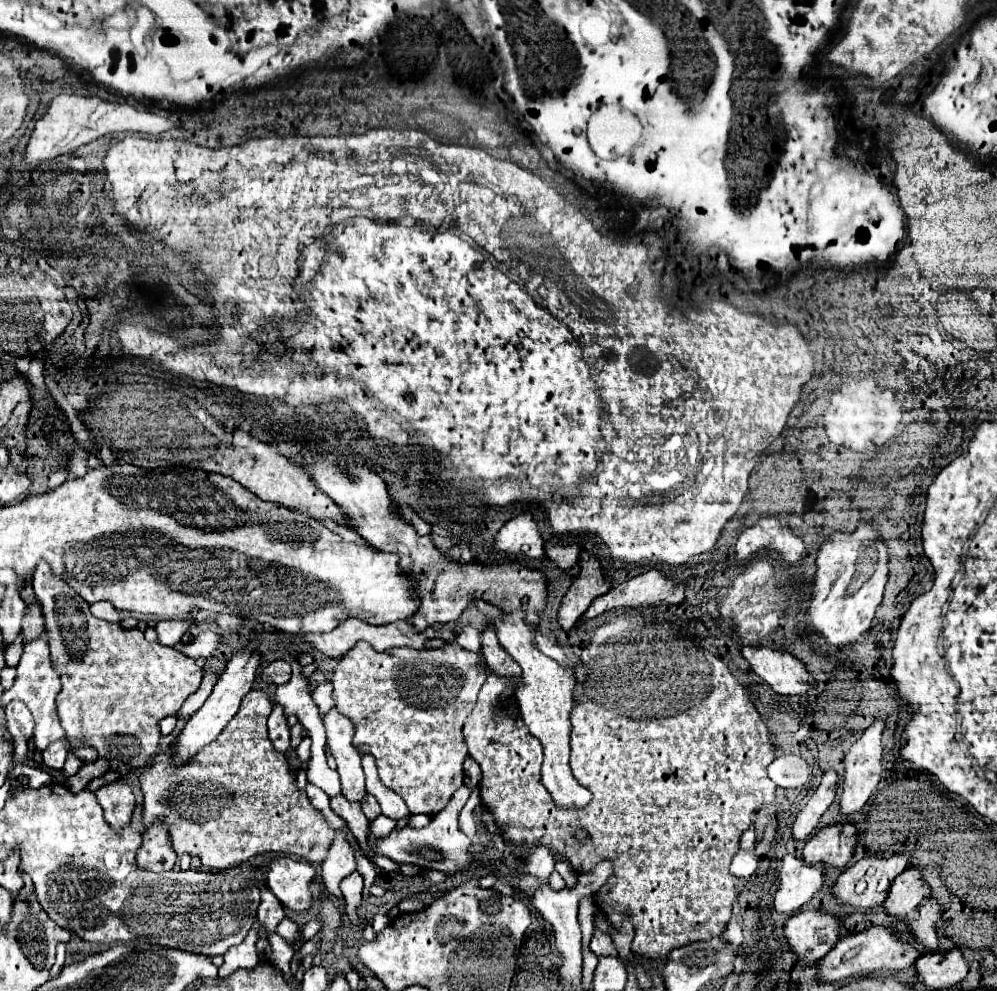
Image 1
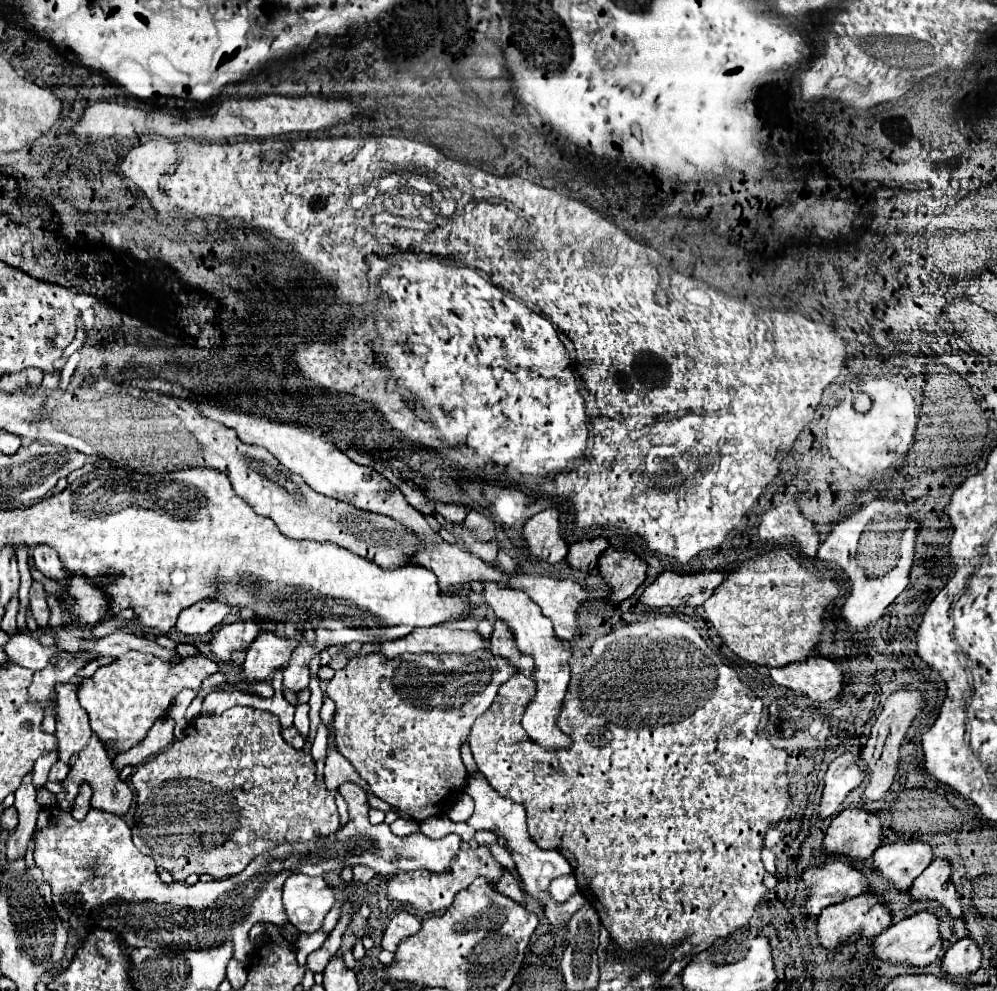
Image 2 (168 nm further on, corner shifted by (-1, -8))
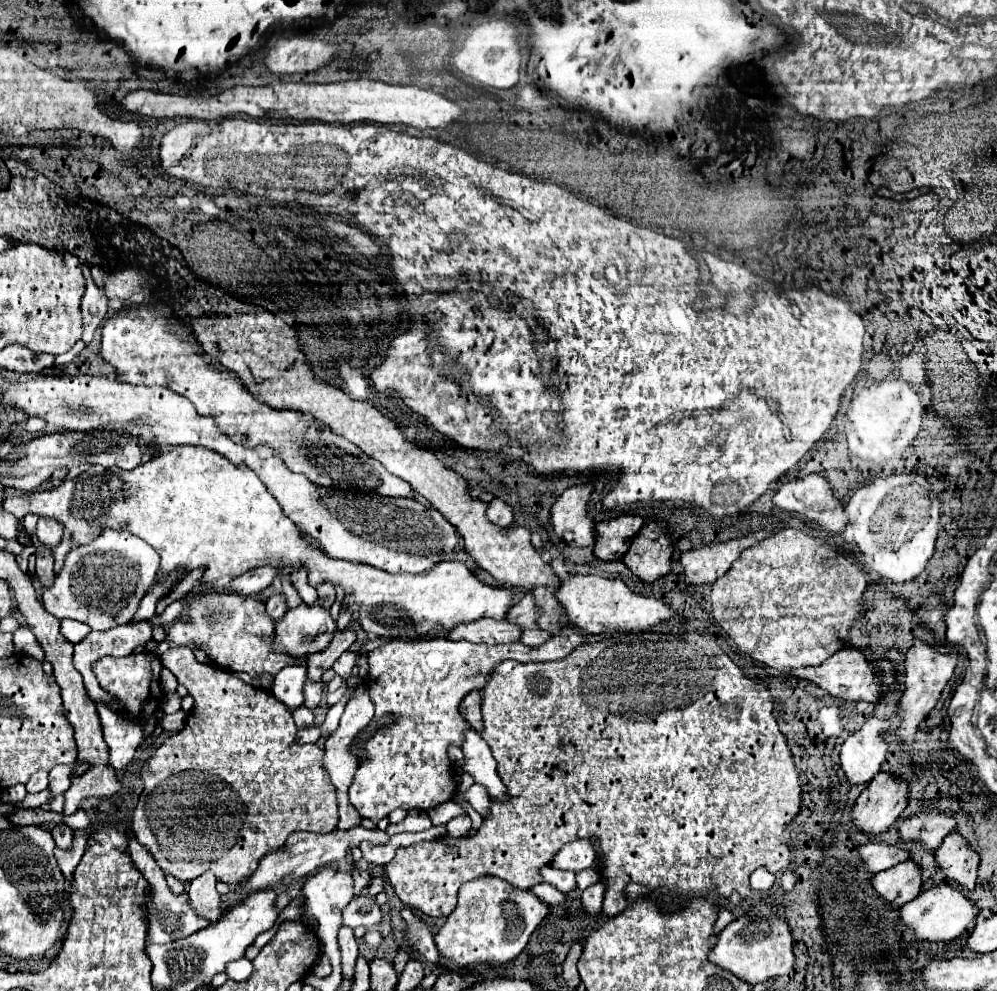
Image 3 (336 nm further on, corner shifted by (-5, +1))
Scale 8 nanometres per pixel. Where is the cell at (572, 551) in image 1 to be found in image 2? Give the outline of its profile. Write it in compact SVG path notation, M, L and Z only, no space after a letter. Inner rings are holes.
M594 538L594 540L582 540L574 542L568 546L566 554L566 564L580 570L580 572L590 572L592 562L596 564L596 558L608 548L606 538Z

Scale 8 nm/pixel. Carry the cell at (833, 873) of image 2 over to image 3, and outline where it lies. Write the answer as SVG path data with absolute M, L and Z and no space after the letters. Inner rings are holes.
M868 843L860 847L860 855L870 873L880 873L902 861L910 859L908 845L886 845L886 843Z

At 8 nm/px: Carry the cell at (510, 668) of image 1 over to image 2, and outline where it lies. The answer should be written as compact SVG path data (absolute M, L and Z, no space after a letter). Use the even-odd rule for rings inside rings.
M500 620L494 622L494 632L490 636L490 652L508 660L520 674L532 674L532 658L524 658L516 650L516 644L512 644L512 634L508 634L508 628Z

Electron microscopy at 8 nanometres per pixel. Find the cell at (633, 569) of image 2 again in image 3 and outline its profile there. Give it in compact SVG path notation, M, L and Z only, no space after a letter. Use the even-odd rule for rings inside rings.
M646 523L634 537L624 563L644 583L654 583L672 571L674 541L666 523Z

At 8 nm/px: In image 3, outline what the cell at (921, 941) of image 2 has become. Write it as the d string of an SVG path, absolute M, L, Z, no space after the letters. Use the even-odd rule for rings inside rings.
M940 885L940 887L934 887L934 889L922 891L914 901L906 903L900 909L902 923L908 925L918 939L934 941L934 943L938 943L938 941L948 943L948 941L954 941L956 937L960 937L960 933L966 929L966 925L976 921L978 913L980 913L980 909L974 905L974 901L964 897L952 885Z

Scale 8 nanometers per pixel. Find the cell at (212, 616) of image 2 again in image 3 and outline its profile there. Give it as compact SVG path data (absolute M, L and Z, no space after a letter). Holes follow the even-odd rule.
M260 567L260 569L252 569L244 575L240 575L238 579L232 581L232 585L228 587L230 591L236 591L236 593L248 593L248 595L258 595L260 591L264 591L266 587L272 585L272 581L276 577L282 575L282 569L276 567Z

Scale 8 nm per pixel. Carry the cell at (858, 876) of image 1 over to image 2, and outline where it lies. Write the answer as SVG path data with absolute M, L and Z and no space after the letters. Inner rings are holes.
M892 842L876 850L872 870L888 884L900 888L900 892L906 892L932 858L932 848L924 842Z

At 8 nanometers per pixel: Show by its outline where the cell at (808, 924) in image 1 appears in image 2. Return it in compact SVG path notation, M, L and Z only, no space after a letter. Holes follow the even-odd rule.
M860 894L860 896L848 898L840 904L832 904L828 908L824 908L816 920L816 934L818 934L820 944L826 950L832 950L838 946L852 944L862 936L874 938L876 934L880 934L888 926L890 926L890 912L884 908L882 900L876 898L874 894Z

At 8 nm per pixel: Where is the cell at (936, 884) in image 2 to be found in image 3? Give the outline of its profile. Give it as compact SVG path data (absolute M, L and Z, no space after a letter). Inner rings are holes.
M948 833L944 843L936 851L936 861L940 869L956 883L960 883L964 889L972 891L976 877L978 877L978 865L980 855L972 849L972 845L960 835L960 833Z

